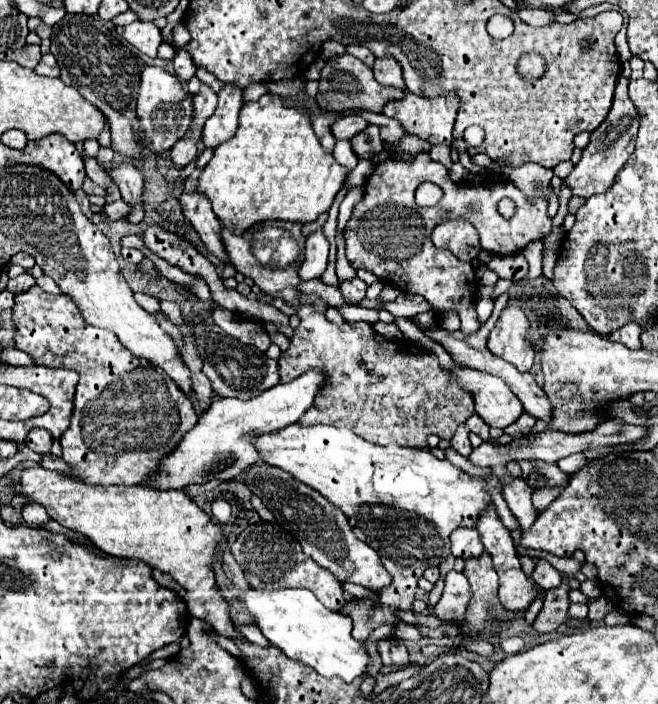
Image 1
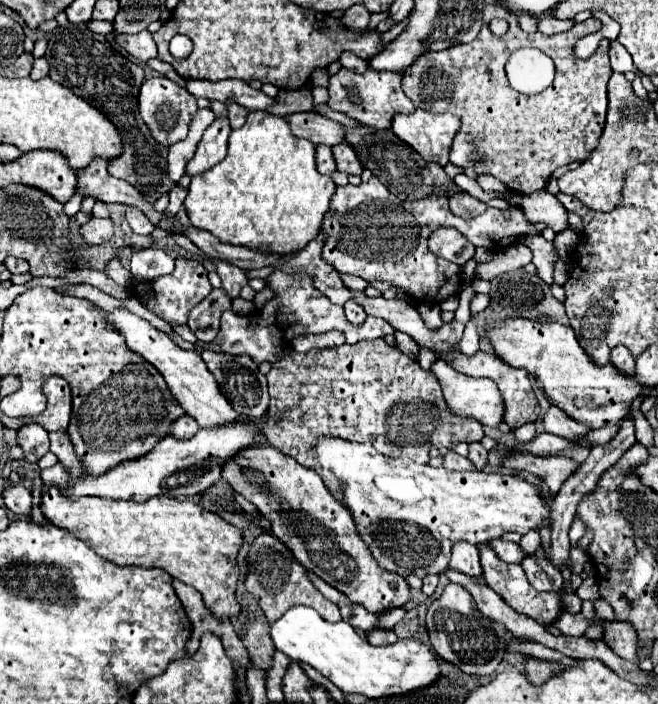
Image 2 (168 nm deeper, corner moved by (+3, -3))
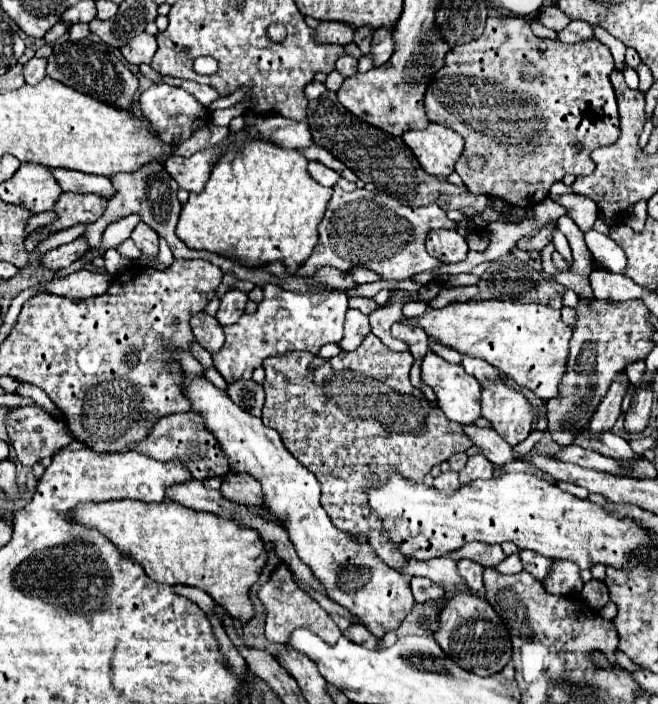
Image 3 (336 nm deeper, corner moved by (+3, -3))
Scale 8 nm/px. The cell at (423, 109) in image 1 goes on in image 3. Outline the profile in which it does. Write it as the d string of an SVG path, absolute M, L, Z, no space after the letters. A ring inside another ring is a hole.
M429 122L423 130L403 132L403 140L413 150L423 170L437 178L447 178L463 152L463 138L455 130L435 122Z

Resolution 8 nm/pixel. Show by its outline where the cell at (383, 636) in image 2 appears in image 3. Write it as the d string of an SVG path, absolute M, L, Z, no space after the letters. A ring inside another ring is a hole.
M353 624L353 626L345 632L345 636L347 636L347 638L353 638L353 642L357 642L357 644L361 644L361 646L365 646L365 648L377 648L377 646L381 644L381 640L375 638L375 636L367 630L367 626L363 626L363 624Z

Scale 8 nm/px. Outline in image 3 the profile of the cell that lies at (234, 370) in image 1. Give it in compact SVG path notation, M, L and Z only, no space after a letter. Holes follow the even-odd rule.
M235 380L227 384L227 394L235 404L239 404L245 412L253 416L261 416L263 404L265 404L265 392L263 386L255 380Z

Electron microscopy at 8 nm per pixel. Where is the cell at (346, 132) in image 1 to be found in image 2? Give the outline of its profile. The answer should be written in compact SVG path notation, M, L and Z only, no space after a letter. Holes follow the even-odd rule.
M297 112L297 114L285 116L285 120L289 122L291 132L297 138L305 138L315 146L319 144L335 146L343 142L343 126L317 112Z

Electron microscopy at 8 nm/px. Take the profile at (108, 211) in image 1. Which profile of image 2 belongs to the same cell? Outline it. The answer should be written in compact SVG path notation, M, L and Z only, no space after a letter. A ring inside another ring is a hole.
M91 218L85 226L79 228L79 234L89 246L99 246L113 236L113 222L111 218Z

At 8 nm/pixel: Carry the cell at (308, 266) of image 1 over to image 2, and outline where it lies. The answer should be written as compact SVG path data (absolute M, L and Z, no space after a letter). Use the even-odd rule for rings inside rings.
M275 270L265 278L265 282L267 282L267 288L271 288L275 296L261 310L253 312L247 318L243 316L227 318L227 314L223 314L221 330L217 338L206 344L204 350L223 352L231 356L247 354L251 356L255 364L261 364L261 362L273 364L291 352L291 350L285 350L285 344L289 346L289 342L295 336L323 334L329 330L339 330L345 334L347 344L355 344L359 340L375 340L375 338L385 338L387 334L395 334L395 328L391 324L375 316L367 316L367 322L363 326L351 326L351 322L347 322L345 318L343 306L333 304L325 294L315 290L307 274L283 274L281 270Z

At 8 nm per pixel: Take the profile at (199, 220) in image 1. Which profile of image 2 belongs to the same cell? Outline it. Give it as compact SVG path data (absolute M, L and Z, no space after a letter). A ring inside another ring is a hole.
M213 260L217 264L217 274L221 276L223 280L223 290L229 294L231 300L235 300L241 292L241 288L247 284L247 276L243 270L231 266L229 262L225 260Z

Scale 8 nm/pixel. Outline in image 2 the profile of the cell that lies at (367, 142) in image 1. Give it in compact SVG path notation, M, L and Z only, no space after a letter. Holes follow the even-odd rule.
M345 142L333 146L331 152L333 152L333 158L335 158L337 170L347 172L347 174L361 174L363 172L363 168L359 166L359 158L355 158L355 152Z

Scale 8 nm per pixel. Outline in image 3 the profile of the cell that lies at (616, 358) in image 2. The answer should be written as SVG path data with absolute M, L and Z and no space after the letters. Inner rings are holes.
M621 370L619 374L615 374L615 380L613 380L607 396L599 404L595 416L589 424L591 432L607 432L613 428L613 424L621 416L621 402L627 396L627 388L629 388L629 378L627 378L625 370Z

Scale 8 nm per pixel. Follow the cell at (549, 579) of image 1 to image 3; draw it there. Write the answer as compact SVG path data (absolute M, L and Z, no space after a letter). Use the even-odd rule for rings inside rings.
M521 550L519 556L521 556L521 562L523 562L523 570L527 570L539 582L549 574L551 564L553 564L551 558L543 558L541 554L535 554L531 550Z

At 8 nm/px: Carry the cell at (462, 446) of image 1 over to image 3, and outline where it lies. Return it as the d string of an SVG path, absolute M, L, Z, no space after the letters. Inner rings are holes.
M453 470L441 472L441 474L435 478L433 486L435 486L437 490L441 490L441 492L449 494L449 492L453 492L453 490L457 490L457 488L459 488L459 474L457 474L457 472L453 472Z

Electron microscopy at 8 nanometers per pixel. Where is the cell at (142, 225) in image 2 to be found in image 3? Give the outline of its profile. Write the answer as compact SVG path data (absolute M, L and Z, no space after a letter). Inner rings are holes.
M139 222L131 234L133 242L143 250L143 254L157 254L157 242L159 236L155 234L155 230L151 230L145 222Z

